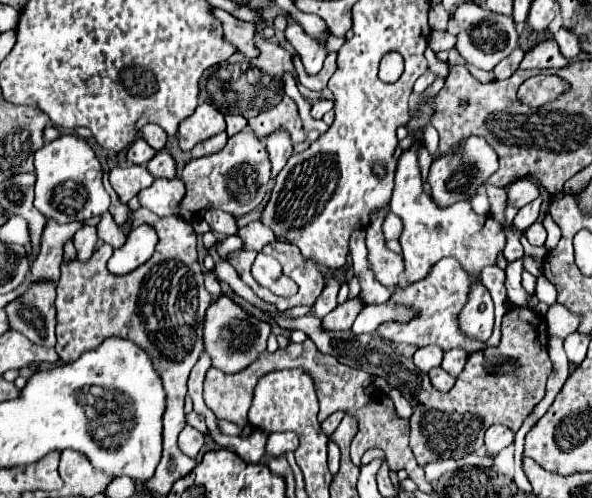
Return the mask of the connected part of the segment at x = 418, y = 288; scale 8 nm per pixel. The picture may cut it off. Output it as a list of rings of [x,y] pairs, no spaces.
[[[453,258],[439,260],[423,280],[413,282],[413,284],[409,284],[405,288],[395,288],[395,292],[389,298],[389,302],[407,306],[409,310],[415,312],[415,318],[409,320],[409,322],[383,322],[375,332],[381,338],[385,338],[385,340],[389,340],[393,344],[413,344],[417,348],[437,344],[443,352],[453,350],[453,348],[463,348],[467,354],[473,354],[473,352],[497,346],[499,340],[501,340],[501,318],[505,314],[505,300],[507,300],[505,272],[501,268],[497,268],[497,266],[485,266],[483,268],[483,284],[489,286],[489,294],[491,294],[491,298],[495,302],[495,328],[493,328],[493,334],[491,334],[491,338],[487,342],[463,338],[463,334],[459,334],[459,326],[455,326],[459,308],[463,308],[463,302],[467,300],[469,278],[467,278],[467,274],[463,274],[463,268]]]

